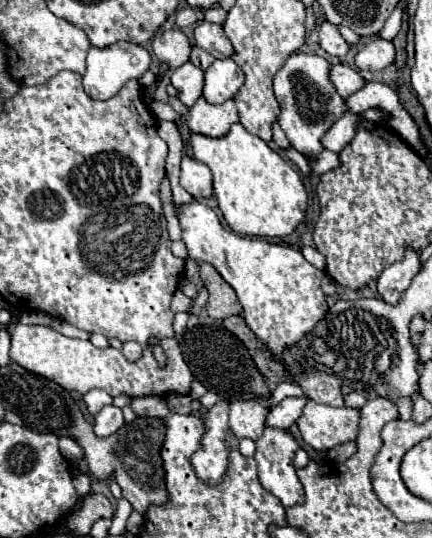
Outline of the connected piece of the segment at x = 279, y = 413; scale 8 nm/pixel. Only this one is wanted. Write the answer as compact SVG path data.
M289 396L289 398L283 398L277 406L273 406L269 410L269 416L267 416L267 426L273 426L273 428L283 428L287 430L291 424L297 422L297 418L303 414L303 406L309 398L307 396Z

